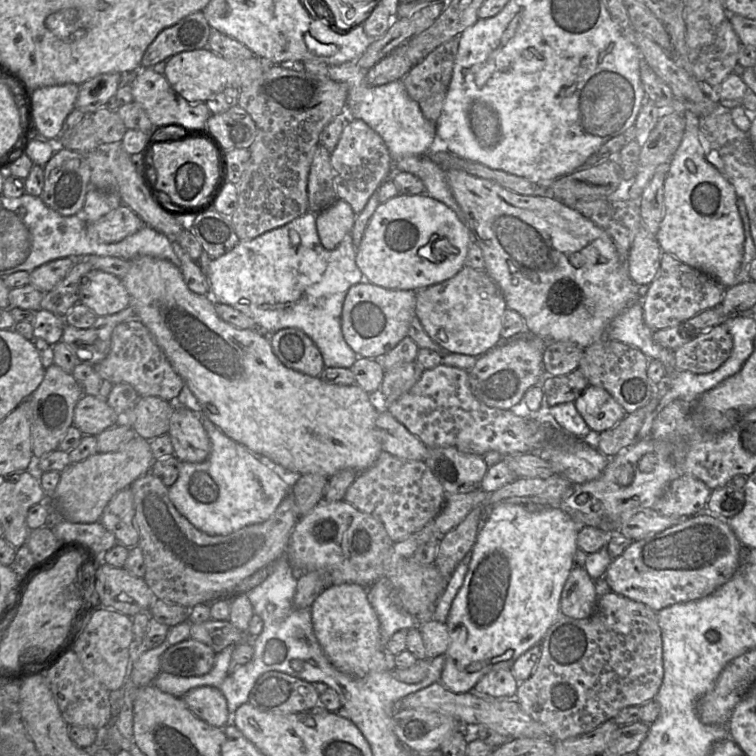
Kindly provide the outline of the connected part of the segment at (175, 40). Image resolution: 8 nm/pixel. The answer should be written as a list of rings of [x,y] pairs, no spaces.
[[[202,11],[193,12],[163,29],[146,49],[141,67],[158,68],[180,52],[207,48],[211,27]]]

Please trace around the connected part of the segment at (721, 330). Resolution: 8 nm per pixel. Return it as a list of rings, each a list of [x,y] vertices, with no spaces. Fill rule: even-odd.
[[[724,324],[717,325],[675,351],[679,371],[708,374],[721,367],[733,349],[732,336]]]

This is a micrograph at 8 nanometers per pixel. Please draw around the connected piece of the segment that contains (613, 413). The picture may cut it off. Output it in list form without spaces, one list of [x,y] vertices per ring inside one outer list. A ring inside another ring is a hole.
[[[589,385],[574,404],[594,434],[613,428],[627,415],[606,390],[597,386]]]

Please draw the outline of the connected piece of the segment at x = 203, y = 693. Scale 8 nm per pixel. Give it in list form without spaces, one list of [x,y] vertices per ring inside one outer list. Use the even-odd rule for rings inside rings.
[[[197,687],[188,691],[182,699],[197,717],[209,725],[223,729],[230,723],[227,700],[218,688]]]

